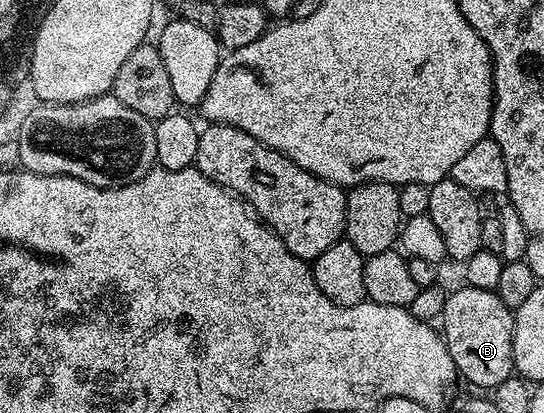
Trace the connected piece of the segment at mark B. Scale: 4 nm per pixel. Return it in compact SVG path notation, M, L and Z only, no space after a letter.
M461 286L458 292L450 291L446 295L445 309L441 311L439 324L462 381L470 380L477 388L492 390L499 386L499 382L514 375L514 319L514 313L497 297L496 291Z

